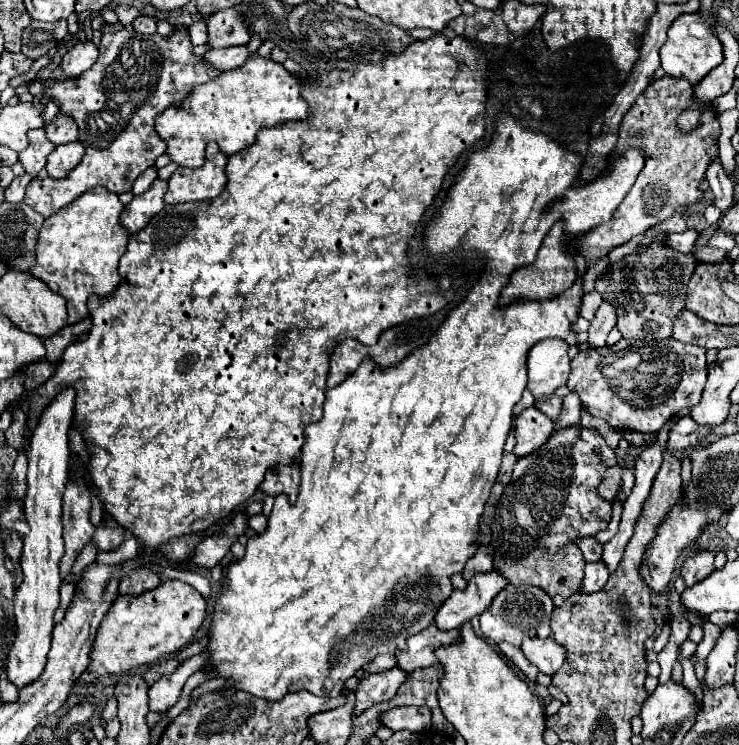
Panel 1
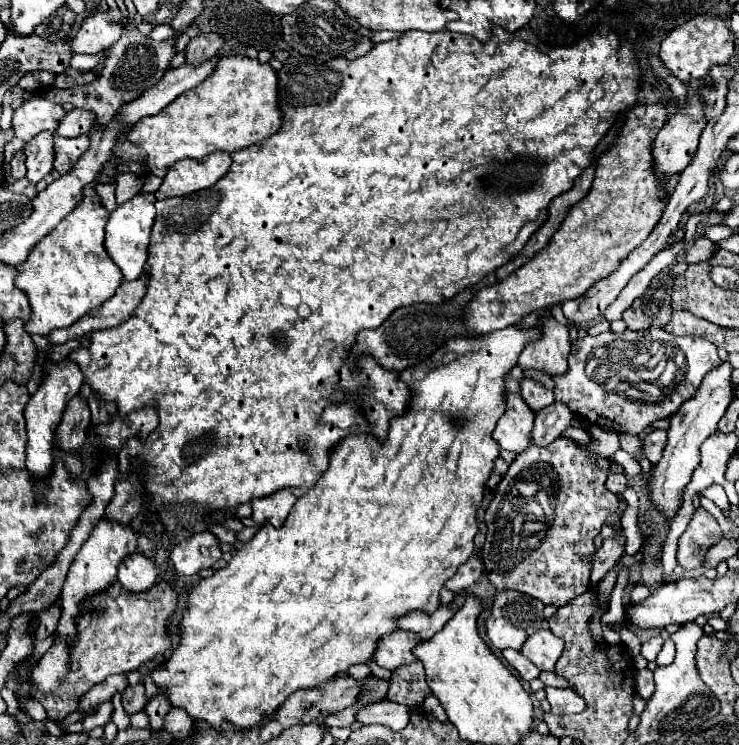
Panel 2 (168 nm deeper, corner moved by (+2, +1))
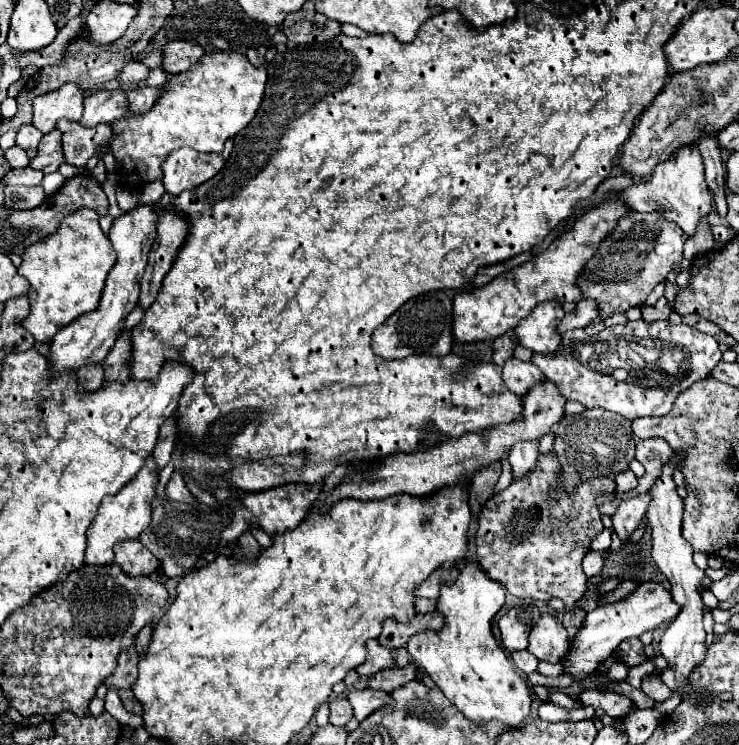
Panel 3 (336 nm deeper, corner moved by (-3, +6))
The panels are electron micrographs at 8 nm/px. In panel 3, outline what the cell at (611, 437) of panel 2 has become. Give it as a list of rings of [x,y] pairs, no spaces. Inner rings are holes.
[[[588,408],[580,414],[574,416],[564,416],[556,426],[554,426],[554,446],[552,452],[556,454],[556,460],[560,462],[560,486],[564,490],[576,490],[576,482],[588,482],[588,478],[596,476],[610,476],[610,474],[620,474],[628,468],[628,464],[634,460],[634,434],[630,428],[632,422],[620,418],[620,414],[610,412],[610,410],[600,410]]]

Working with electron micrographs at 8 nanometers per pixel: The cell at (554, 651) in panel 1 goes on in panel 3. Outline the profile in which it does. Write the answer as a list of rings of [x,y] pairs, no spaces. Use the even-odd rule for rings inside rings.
[[[542,614],[538,624],[530,632],[528,650],[544,662],[558,664],[568,652],[568,632],[560,620],[552,614]]]

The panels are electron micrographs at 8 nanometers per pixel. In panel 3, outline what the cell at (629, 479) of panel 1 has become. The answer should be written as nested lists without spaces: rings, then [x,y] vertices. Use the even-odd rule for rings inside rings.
[[[604,528],[602,532],[592,540],[590,549],[600,551],[610,548],[612,543],[612,533],[612,530]]]

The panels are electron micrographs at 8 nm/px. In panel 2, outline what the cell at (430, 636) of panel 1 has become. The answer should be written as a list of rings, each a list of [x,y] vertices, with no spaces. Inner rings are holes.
[[[395,631],[391,635],[383,635],[373,659],[377,661],[377,665],[389,671],[395,671],[397,667],[411,665],[415,661],[415,655],[411,653],[411,649],[417,643],[421,641],[415,639],[415,635],[407,635],[407,631]]]

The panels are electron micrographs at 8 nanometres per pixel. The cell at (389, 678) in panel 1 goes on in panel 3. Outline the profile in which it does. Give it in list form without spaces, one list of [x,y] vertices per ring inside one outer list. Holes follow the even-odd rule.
[[[336,698],[330,702],[330,724],[334,726],[346,726],[346,722],[352,718],[352,708],[350,704],[344,704],[342,698]]]

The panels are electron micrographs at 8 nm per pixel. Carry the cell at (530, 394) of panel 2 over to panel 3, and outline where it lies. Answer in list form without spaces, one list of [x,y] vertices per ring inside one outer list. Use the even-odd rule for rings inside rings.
[[[510,358],[502,366],[502,380],[508,390],[512,390],[518,396],[524,396],[534,384],[544,380],[544,374],[532,362]]]

